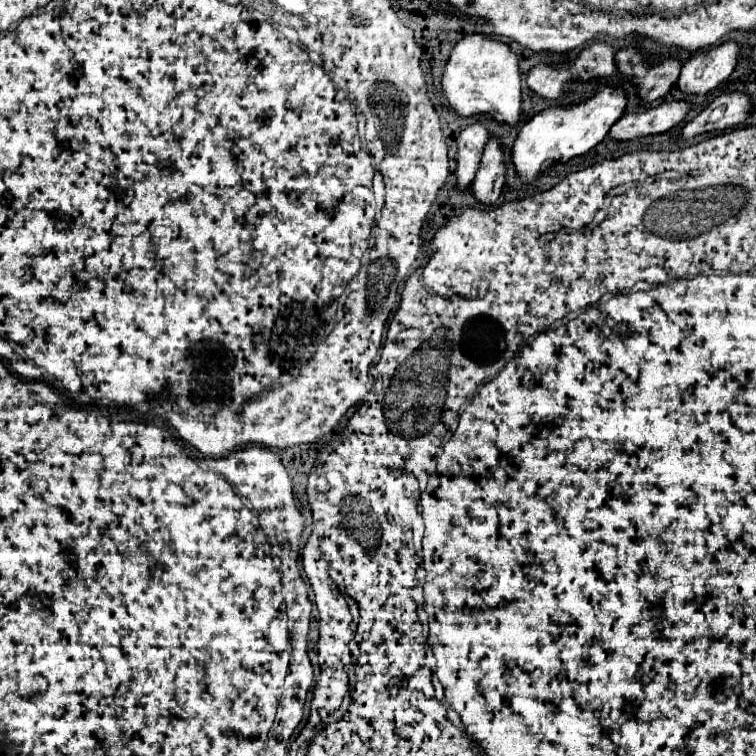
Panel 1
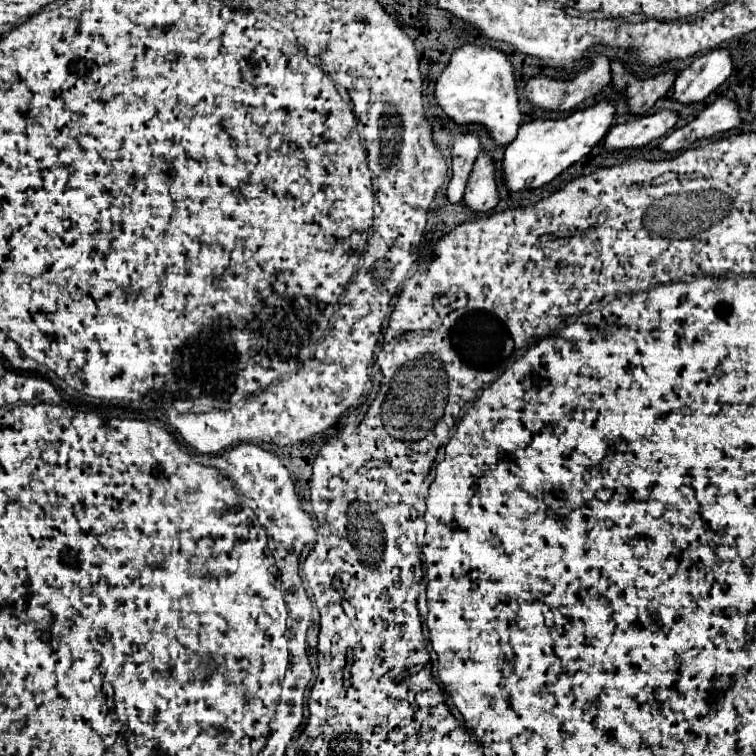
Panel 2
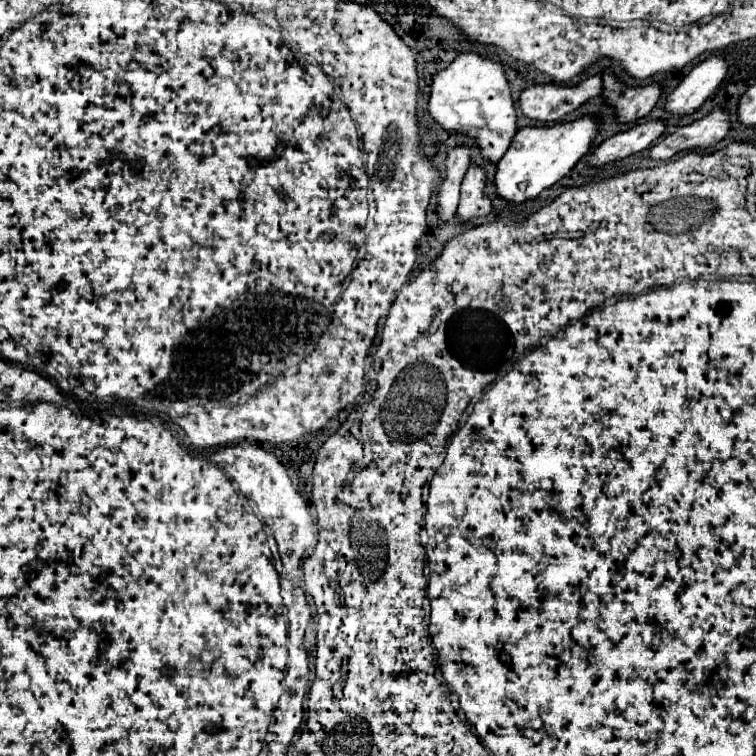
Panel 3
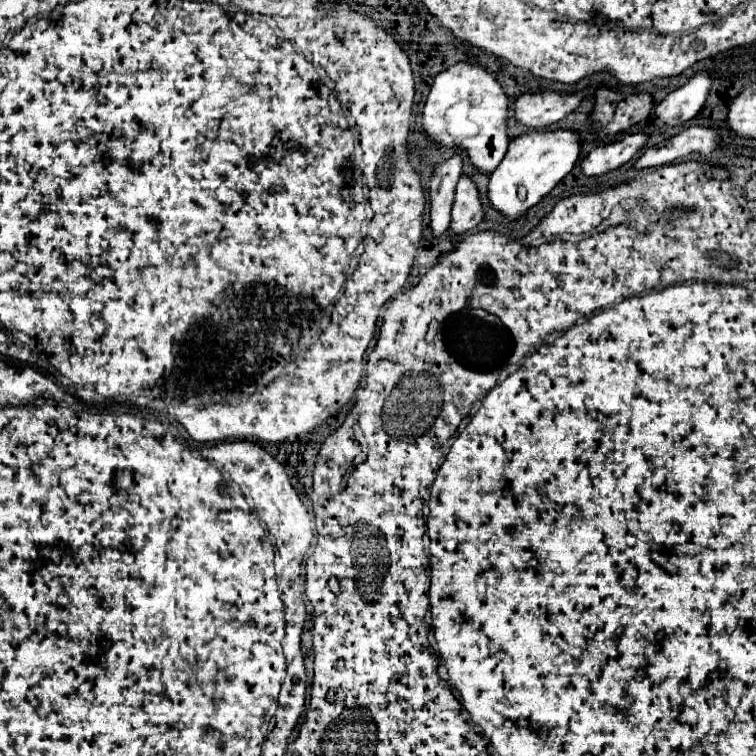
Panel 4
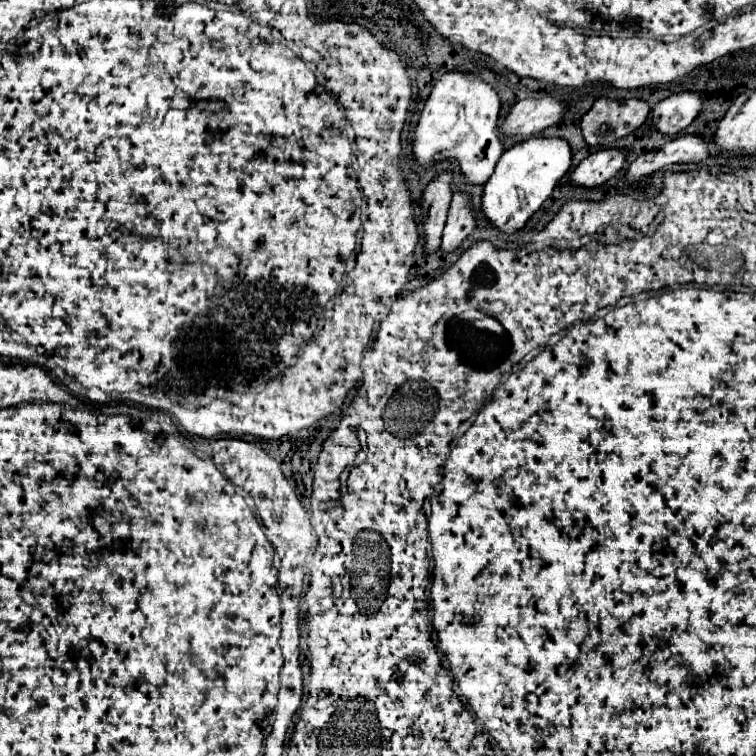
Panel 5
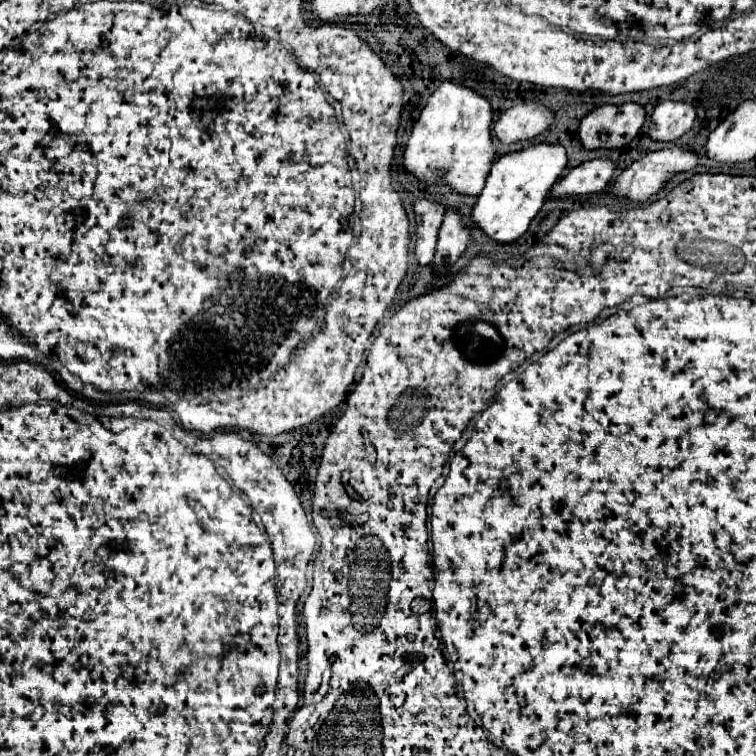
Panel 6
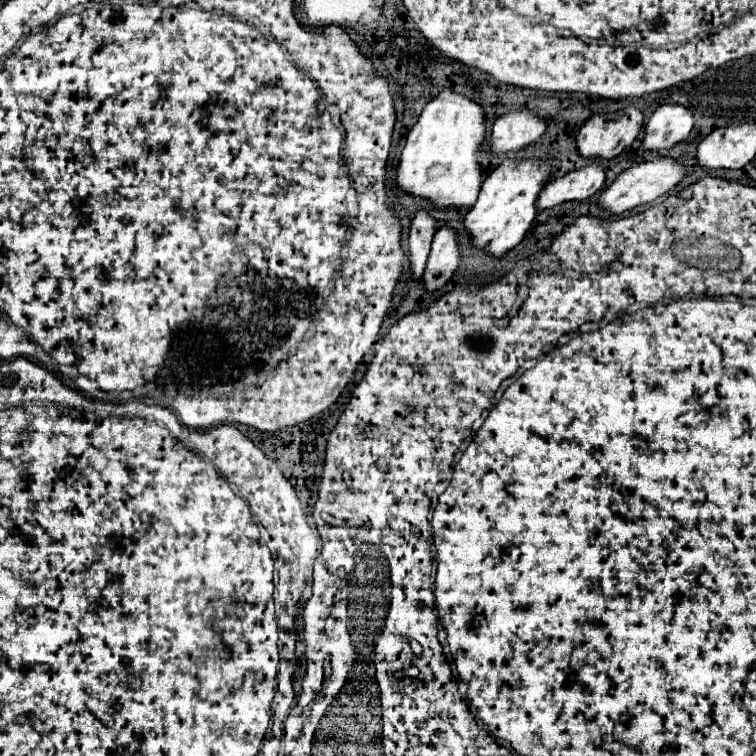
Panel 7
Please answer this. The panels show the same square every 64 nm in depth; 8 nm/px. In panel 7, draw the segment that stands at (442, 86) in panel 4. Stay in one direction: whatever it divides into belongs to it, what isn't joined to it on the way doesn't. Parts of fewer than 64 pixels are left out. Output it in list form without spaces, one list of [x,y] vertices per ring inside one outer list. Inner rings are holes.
[[[444,88],[436,98],[432,98],[414,128],[408,134],[406,146],[400,154],[396,184],[414,194],[428,198],[438,206],[470,208],[482,186],[482,166],[480,152],[486,138],[486,112],[484,106],[466,98],[464,94]]]

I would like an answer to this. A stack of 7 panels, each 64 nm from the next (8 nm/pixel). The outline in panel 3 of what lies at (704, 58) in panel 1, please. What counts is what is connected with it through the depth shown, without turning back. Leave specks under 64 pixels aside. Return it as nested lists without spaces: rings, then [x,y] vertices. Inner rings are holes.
[[[710,56],[698,62],[666,98],[666,110],[678,116],[692,114],[720,86],[726,74],[728,62],[722,56]]]

